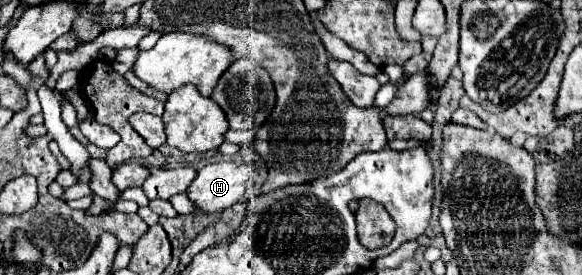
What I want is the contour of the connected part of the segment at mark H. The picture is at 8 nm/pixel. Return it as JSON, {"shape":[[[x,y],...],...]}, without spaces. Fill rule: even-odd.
{"shape":[[[233,160],[213,162],[201,168],[189,188],[189,198],[197,206],[195,216],[231,208],[253,186],[253,172],[257,172],[253,164]]]}

